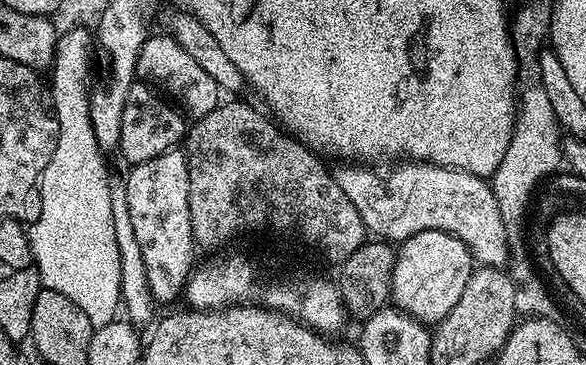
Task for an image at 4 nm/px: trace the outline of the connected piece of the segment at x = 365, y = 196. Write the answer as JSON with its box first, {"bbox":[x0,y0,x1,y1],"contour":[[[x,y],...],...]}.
{"bbox":[334,160,510,269],"contour":[[[414,160],[408,163],[393,167],[387,174],[372,170],[369,167],[372,165],[369,164],[345,164],[342,165],[345,167],[334,171],[335,182],[360,213],[363,226],[368,233],[387,242],[394,242],[393,240],[402,242],[416,235],[417,232],[443,231],[457,236],[469,248],[472,259],[478,265],[499,269],[506,267],[510,261],[510,238],[490,183],[464,170]]]}

